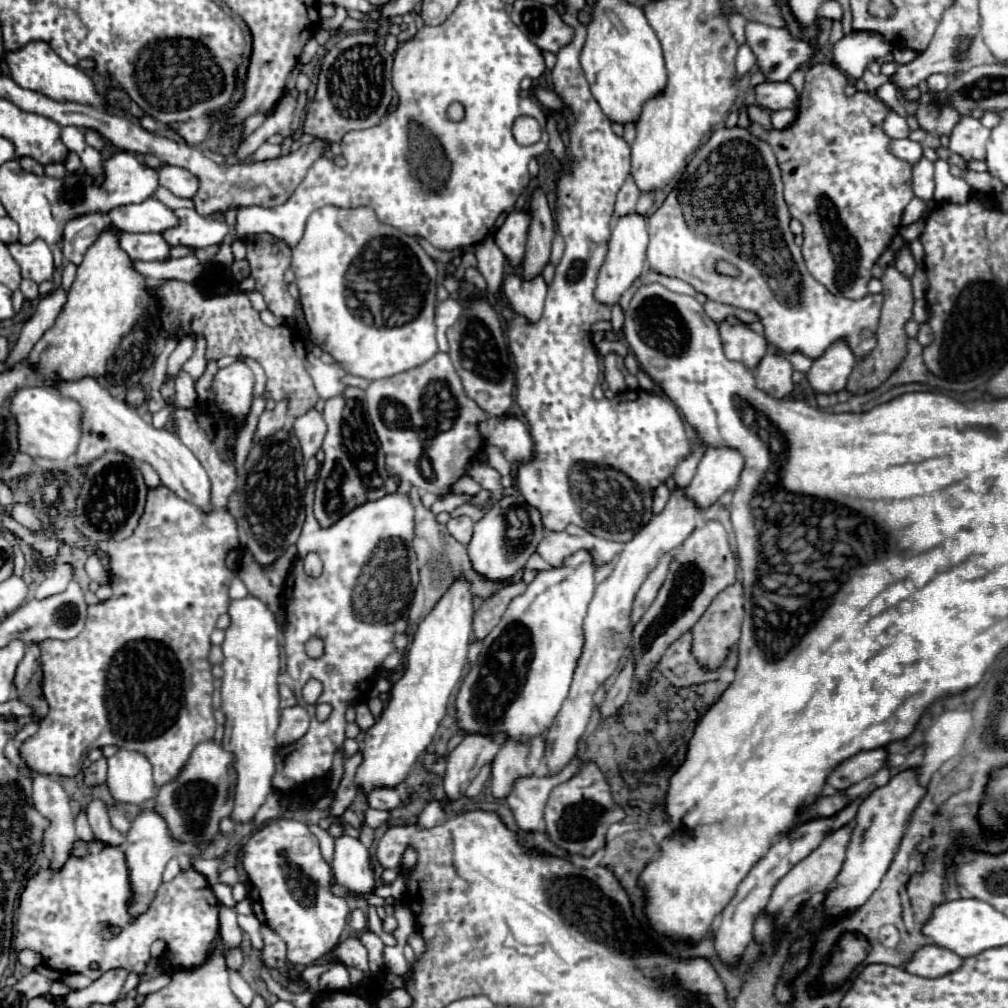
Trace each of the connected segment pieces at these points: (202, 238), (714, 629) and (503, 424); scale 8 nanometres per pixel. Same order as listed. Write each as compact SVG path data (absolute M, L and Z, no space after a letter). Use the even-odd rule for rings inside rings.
M180 208L178 216L182 216L182 228L174 228L174 232L164 232L170 244L186 244L192 248L220 246L230 234L230 226L224 220L200 216L196 210Z
M732 584L728 586L726 590L722 590L714 600L712 604L708 606L708 610L702 614L702 618L694 624L692 628L692 634L694 634L694 656L710 666L710 668L716 668L728 654L728 650L732 646L736 646L738 638L740 638L740 624L742 624L742 616L744 616L744 608L742 608L742 602L744 602L744 592L742 592L742 584Z
M488 416L486 420L478 422L478 430L484 444L498 446L510 464L520 464L532 458L532 440L528 428L516 416Z

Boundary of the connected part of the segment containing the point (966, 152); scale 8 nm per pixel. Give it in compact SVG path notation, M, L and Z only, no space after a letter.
M964 116L954 126L948 148L960 154L964 160L984 160L988 138L990 138L990 130L984 128L980 120L972 116Z

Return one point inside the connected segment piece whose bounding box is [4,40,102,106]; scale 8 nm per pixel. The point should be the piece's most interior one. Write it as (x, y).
(36, 66)

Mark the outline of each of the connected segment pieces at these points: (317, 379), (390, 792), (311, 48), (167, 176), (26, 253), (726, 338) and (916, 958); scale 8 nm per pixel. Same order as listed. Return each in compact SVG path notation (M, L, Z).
M308 354L306 356L306 370L312 376L316 392L320 394L322 400L332 398L346 388L346 384L342 384L342 376L346 376L346 370L338 362L328 366L320 358L316 358L314 354Z
M374 788L370 794L366 794L368 806L376 810L392 810L400 804L400 794L396 788Z
M312 37L304 46L304 50L299 58L299 63L307 63L309 62L317 53L319 48L319 44L317 41Z
M162 164L160 168L156 168L156 172L160 186L168 188L178 198L190 198L198 190L198 180L194 180L194 176L190 176L190 172L186 172L184 168Z
M34 240L28 246L14 242L14 244L8 244L8 250L12 258L18 262L22 270L22 278L28 278L36 284L44 280L52 280L56 268L54 268L52 250L44 240Z
M726 322L720 324L720 336L724 342L724 352L730 360L742 362L746 368L754 370L758 362L768 352L768 342L762 334L752 332L746 326L730 326Z
M926 944L914 952L910 962L904 966L906 972L924 976L924 978L938 978L944 974L950 974L962 966L962 958L946 948Z

